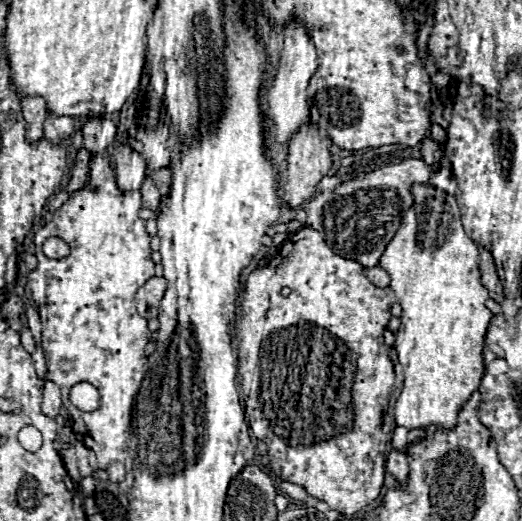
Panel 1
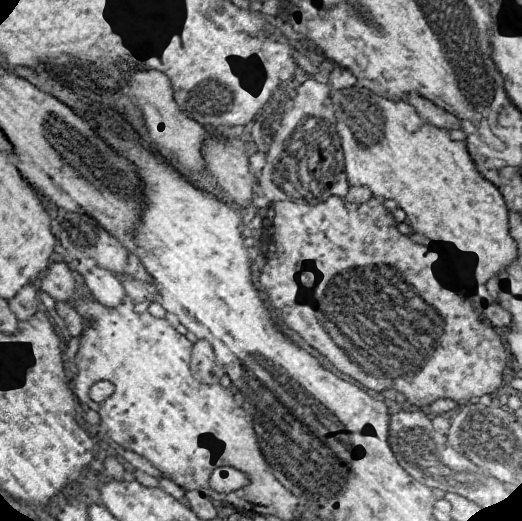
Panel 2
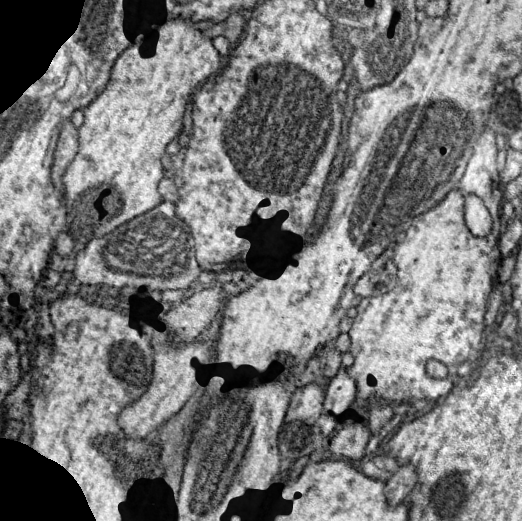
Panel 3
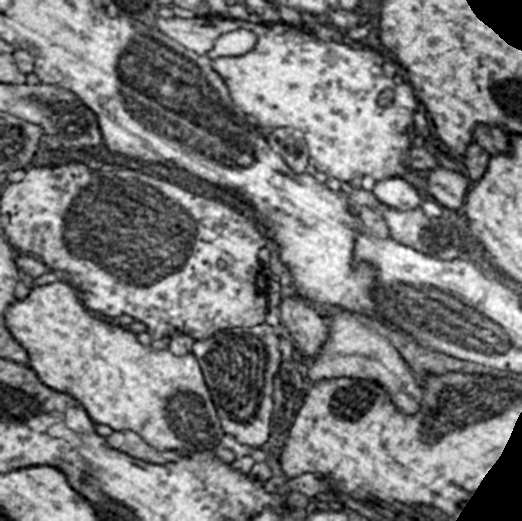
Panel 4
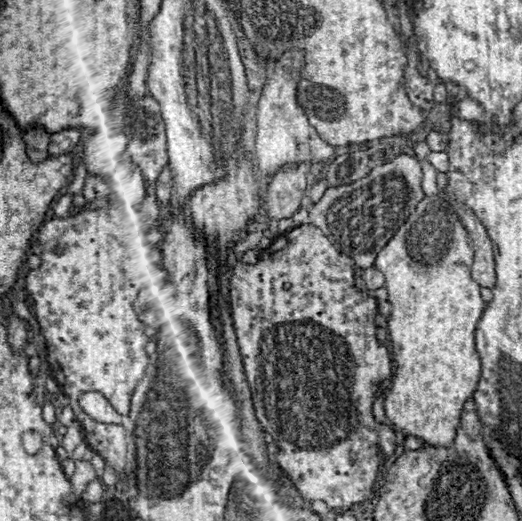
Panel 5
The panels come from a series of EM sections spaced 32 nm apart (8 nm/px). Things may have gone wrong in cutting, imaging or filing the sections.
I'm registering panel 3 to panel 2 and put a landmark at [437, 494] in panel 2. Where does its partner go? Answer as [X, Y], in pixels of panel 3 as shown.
[423, 17]

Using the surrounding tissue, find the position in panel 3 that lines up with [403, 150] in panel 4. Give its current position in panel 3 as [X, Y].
[385, 391]

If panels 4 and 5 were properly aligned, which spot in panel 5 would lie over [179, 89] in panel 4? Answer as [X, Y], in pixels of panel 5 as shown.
[164, 428]

